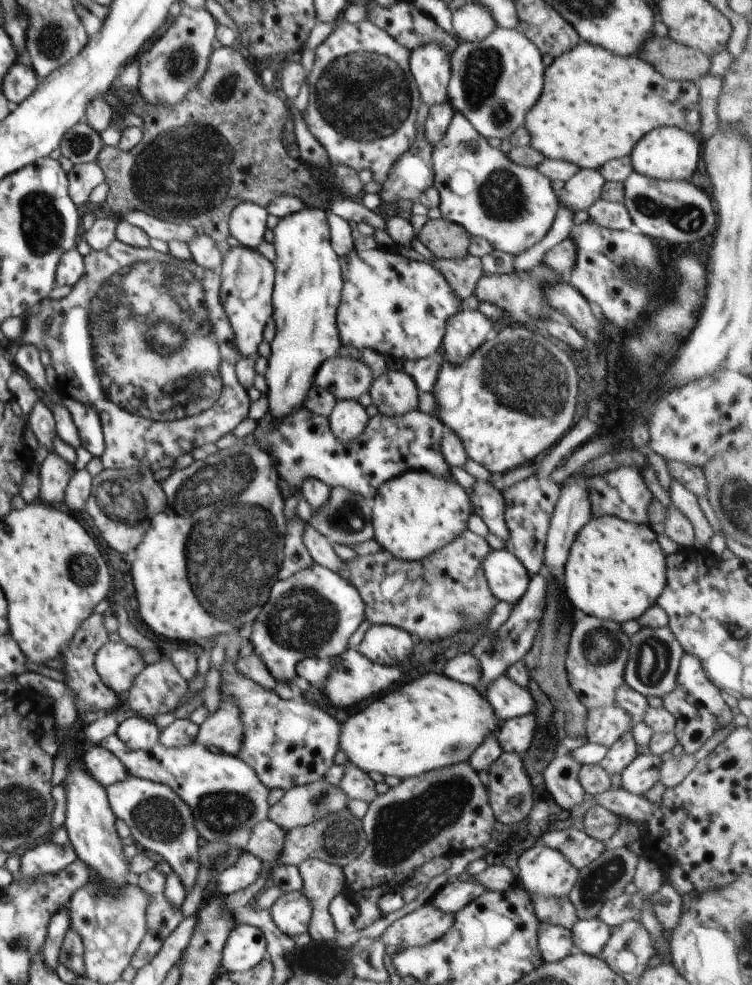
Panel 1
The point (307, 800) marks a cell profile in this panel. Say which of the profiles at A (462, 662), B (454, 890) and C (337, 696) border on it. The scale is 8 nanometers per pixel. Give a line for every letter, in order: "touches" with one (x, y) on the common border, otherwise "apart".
A: apart
B: apart
C: apart

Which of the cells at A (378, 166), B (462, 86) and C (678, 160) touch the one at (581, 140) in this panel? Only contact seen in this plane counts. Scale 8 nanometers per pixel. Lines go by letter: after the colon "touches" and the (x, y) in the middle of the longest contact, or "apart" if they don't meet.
A: apart
B: touches (537, 97)
C: touches (661, 126)

